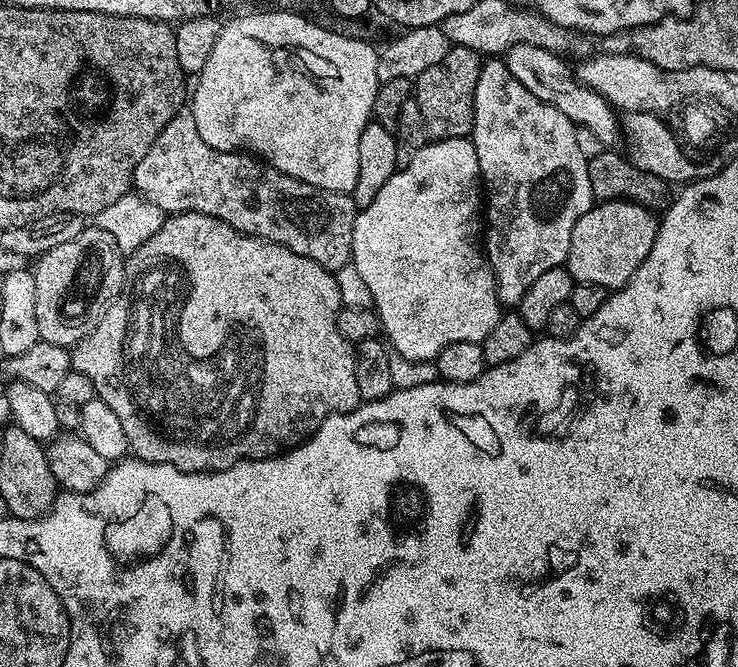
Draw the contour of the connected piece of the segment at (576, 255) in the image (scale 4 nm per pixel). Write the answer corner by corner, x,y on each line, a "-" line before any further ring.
605,200
593,203
592,208
582,218
578,218
578,226
574,226
574,234
570,234
570,250
566,267
573,281
577,284
593,284
609,290
624,288
634,278
634,270
646,262
646,254
650,254
650,246
654,246
658,227
657,213
651,208
643,208
633,200

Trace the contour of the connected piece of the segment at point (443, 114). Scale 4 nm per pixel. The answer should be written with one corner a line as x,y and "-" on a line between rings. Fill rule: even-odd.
466,46
449,47
442,62
434,62
414,80
414,98
422,106
422,118
426,118
426,130
432,140
471,137
474,126
474,90
478,86
478,74
482,63
481,53

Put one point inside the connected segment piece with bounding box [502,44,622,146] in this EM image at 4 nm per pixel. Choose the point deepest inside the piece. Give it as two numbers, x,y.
548,76

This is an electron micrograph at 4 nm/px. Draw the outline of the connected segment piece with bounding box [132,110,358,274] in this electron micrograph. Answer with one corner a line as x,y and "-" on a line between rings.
182,110
174,118
170,118
170,122
166,122
162,134
158,134
158,138
154,138
154,146
150,146
150,150
146,150
146,158
142,158
142,162
138,162
138,170
134,170
132,182
135,191
139,193
140,196
144,197
145,200
149,200
165,214
175,214
178,212
206,214
207,216
218,218
230,226
234,226
234,230
244,232
248,236
260,236
264,240
278,242
282,246
294,250
294,254
302,254
302,258
310,258
314,262
318,262
318,266
322,266
327,272
336,274
339,273
339,268
349,267
352,259
354,226
358,213
356,202
349,193
331,192
330,190
322,190
318,186
310,186
298,178
290,178
286,174
282,174
276,168
269,168
267,164
261,162
259,159
253,158
251,155
243,152
223,152
222,150
214,150
214,146
206,146
206,142
202,142
202,134
198,130
196,121
197,119
191,111

